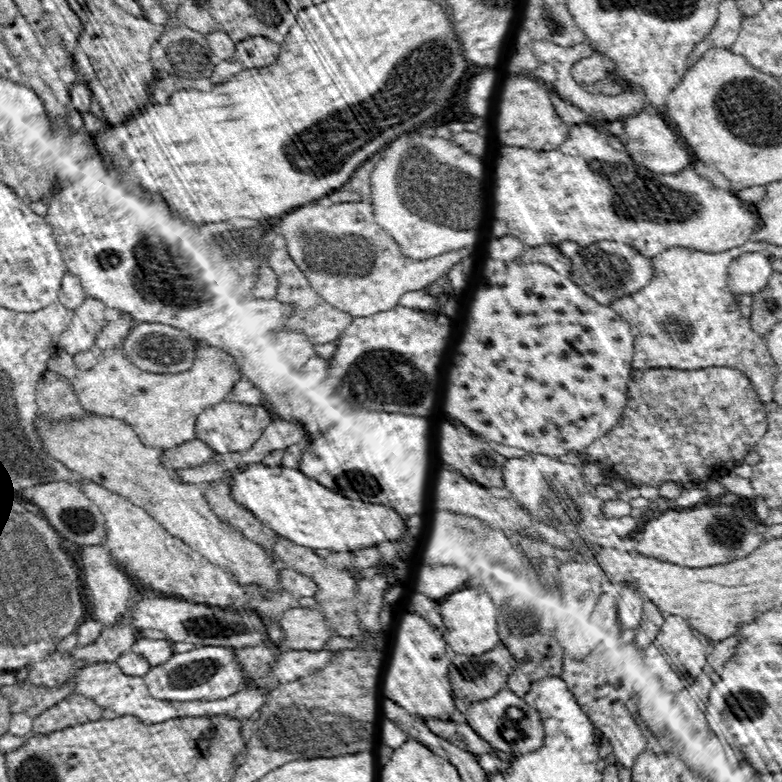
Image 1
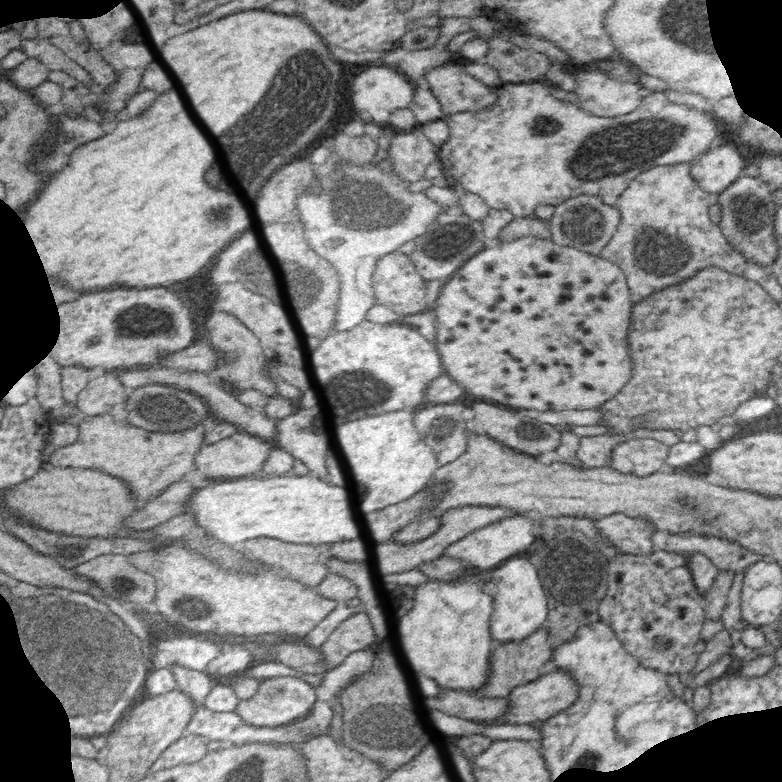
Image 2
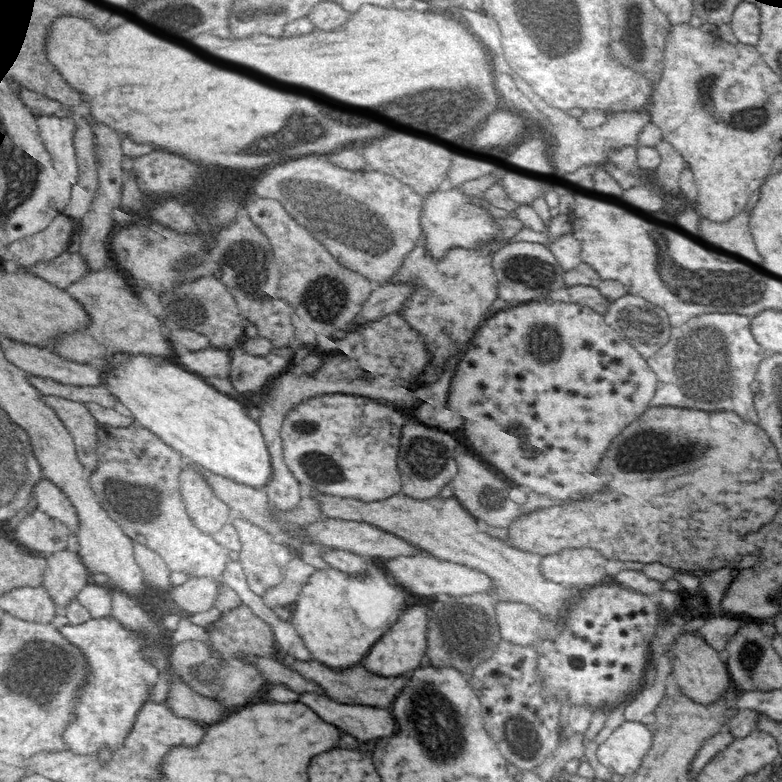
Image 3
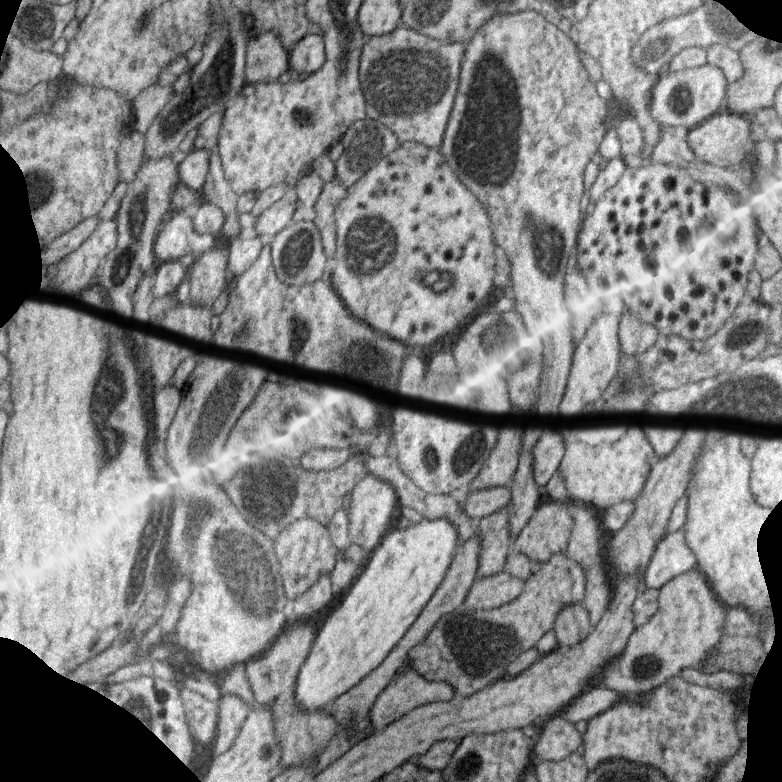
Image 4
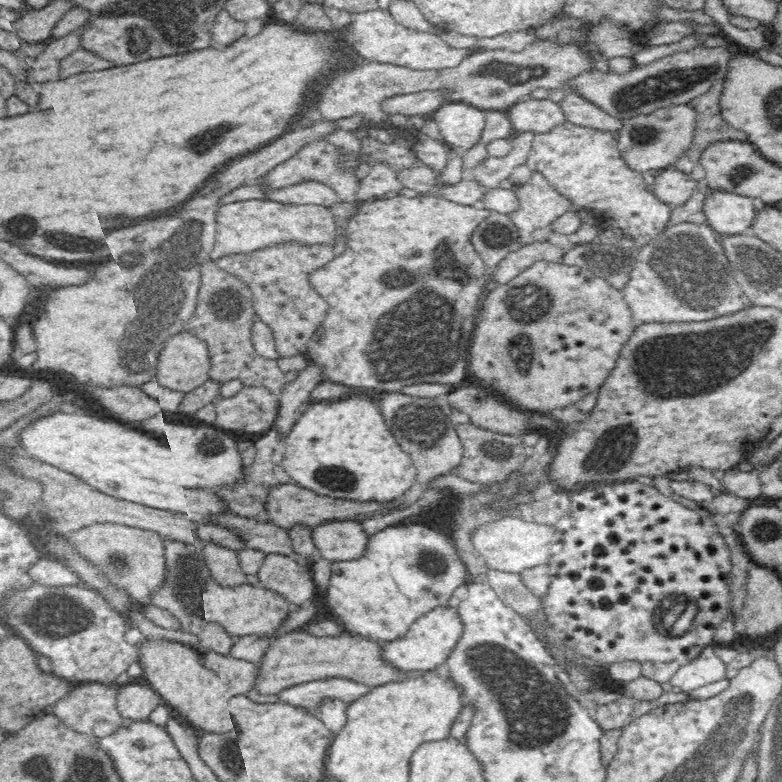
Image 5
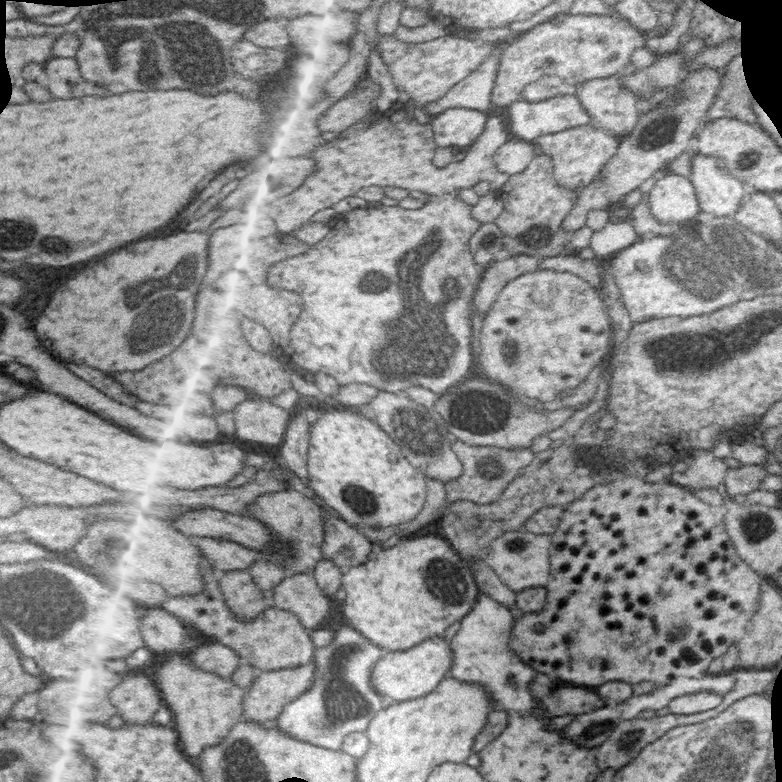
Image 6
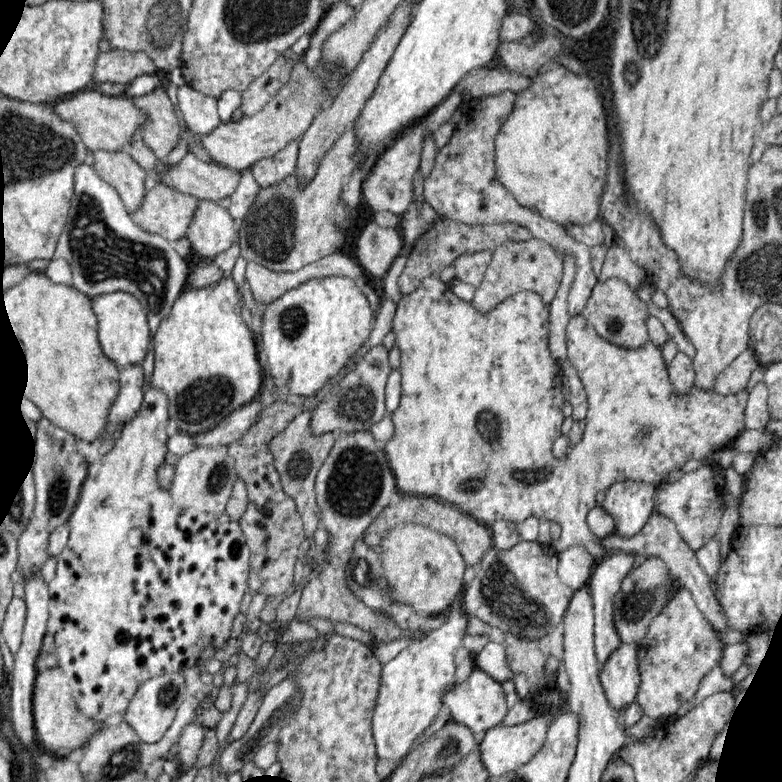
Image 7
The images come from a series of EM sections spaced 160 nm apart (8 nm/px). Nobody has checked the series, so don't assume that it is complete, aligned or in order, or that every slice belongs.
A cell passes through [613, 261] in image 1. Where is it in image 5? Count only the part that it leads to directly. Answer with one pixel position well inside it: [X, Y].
[610, 262]

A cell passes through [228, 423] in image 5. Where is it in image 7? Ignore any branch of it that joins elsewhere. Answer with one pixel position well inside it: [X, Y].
[378, 247]

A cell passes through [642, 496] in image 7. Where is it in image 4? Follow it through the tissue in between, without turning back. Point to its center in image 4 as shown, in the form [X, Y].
[177, 237]

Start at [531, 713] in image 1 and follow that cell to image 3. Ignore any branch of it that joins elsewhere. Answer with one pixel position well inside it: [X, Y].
[369, 723]

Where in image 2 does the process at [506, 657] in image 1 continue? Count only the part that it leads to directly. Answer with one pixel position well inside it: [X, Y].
[513, 667]

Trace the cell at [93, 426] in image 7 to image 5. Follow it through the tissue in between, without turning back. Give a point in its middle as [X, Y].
[372, 756]

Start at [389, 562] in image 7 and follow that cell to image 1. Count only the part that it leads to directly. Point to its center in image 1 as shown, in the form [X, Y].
[524, 358]

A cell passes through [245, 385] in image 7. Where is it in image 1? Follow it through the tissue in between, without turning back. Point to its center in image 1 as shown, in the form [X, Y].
[402, 656]

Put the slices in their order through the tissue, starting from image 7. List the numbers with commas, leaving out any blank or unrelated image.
7, 6, 5, 4, 3, 2, 1

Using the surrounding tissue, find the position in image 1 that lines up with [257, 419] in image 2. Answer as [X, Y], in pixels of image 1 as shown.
[265, 395]

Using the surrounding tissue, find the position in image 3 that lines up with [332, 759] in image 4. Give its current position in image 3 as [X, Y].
[20, 376]

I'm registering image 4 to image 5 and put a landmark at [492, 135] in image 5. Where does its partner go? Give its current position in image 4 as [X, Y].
[200, 215]

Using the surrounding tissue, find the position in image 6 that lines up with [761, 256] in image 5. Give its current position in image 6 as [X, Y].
[757, 250]

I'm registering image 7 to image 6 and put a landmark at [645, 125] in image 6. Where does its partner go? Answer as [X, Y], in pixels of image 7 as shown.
[572, 694]

